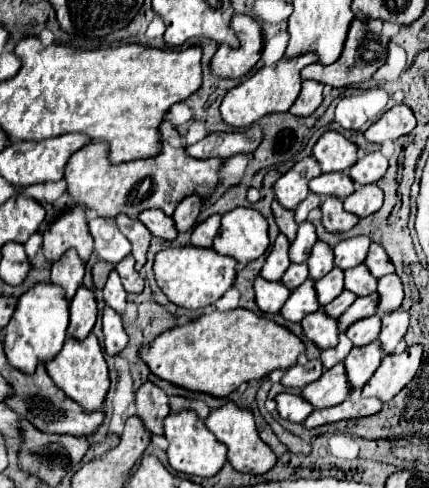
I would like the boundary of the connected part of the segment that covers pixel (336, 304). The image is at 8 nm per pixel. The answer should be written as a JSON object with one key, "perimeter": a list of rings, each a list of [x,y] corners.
{"perimeter":[[[343,291],[339,297],[335,297],[329,305],[323,307],[323,313],[325,313],[327,317],[331,317],[331,319],[337,319],[337,317],[341,317],[341,313],[343,313],[355,299],[357,299],[357,297],[353,297],[353,293]]]}

